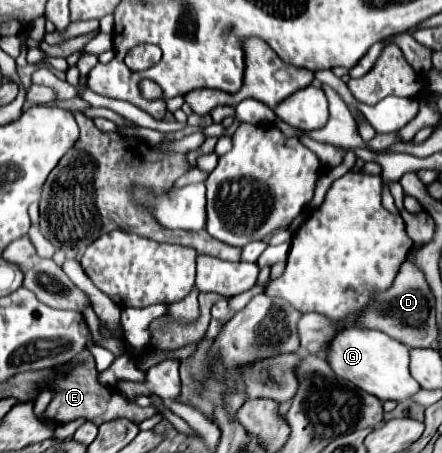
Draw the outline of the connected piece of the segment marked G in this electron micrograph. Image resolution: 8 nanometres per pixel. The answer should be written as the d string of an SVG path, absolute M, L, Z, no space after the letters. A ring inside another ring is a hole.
M362 327L340 331L340 335L332 339L326 359L336 375L348 379L362 391L376 395L380 401L404 401L420 391L420 385L416 383L416 379L412 379L408 369L410 349L382 331Z

